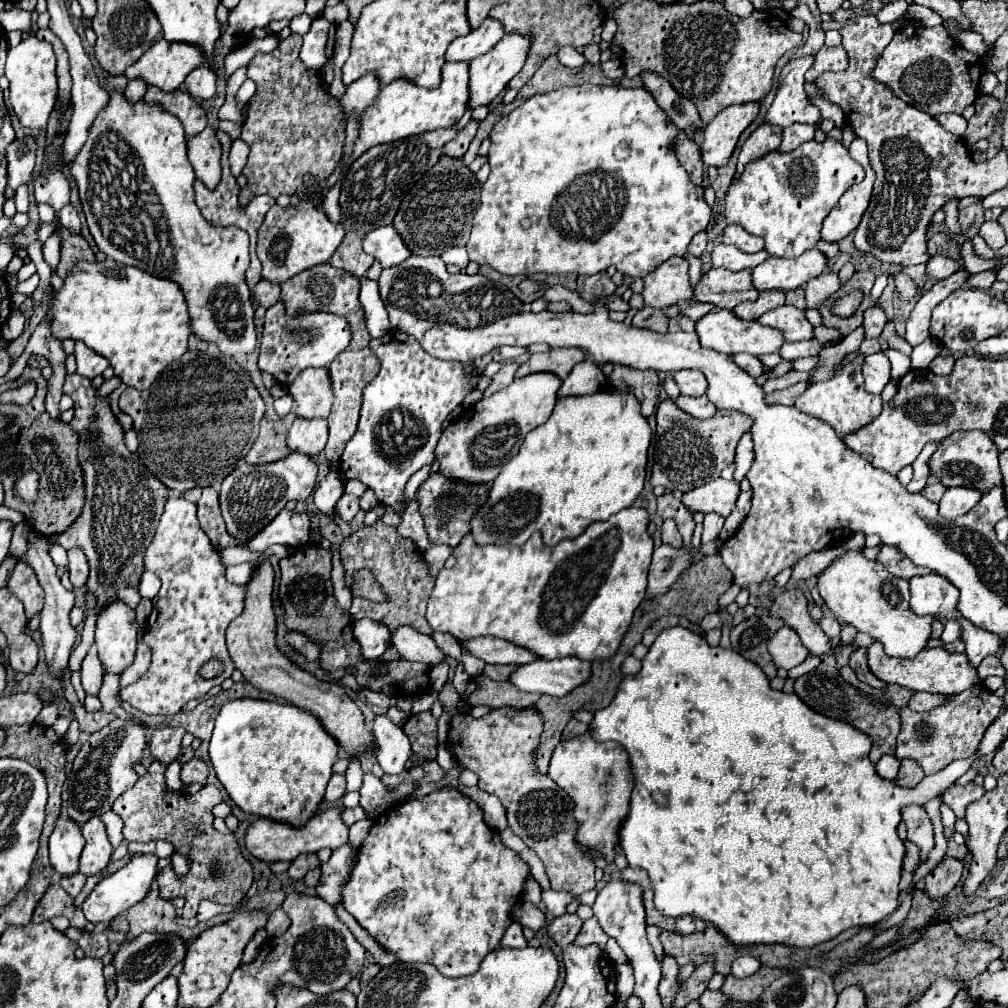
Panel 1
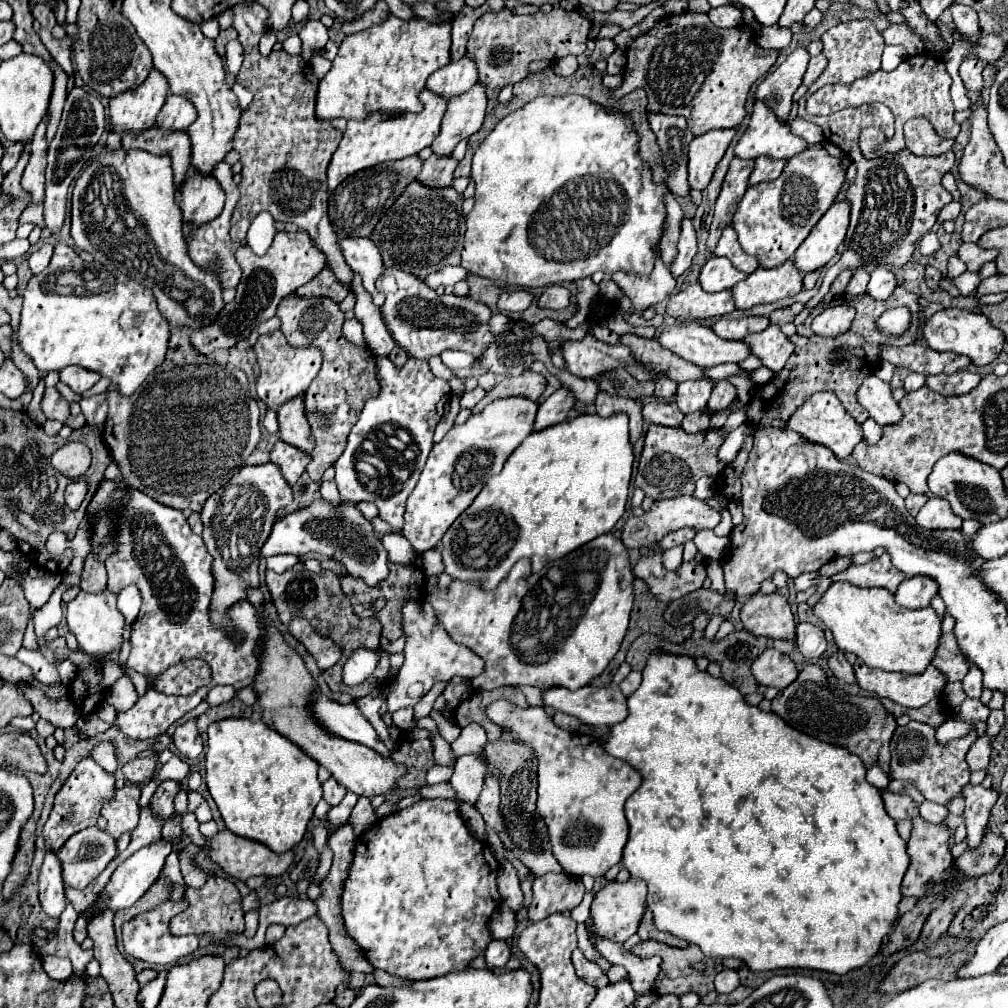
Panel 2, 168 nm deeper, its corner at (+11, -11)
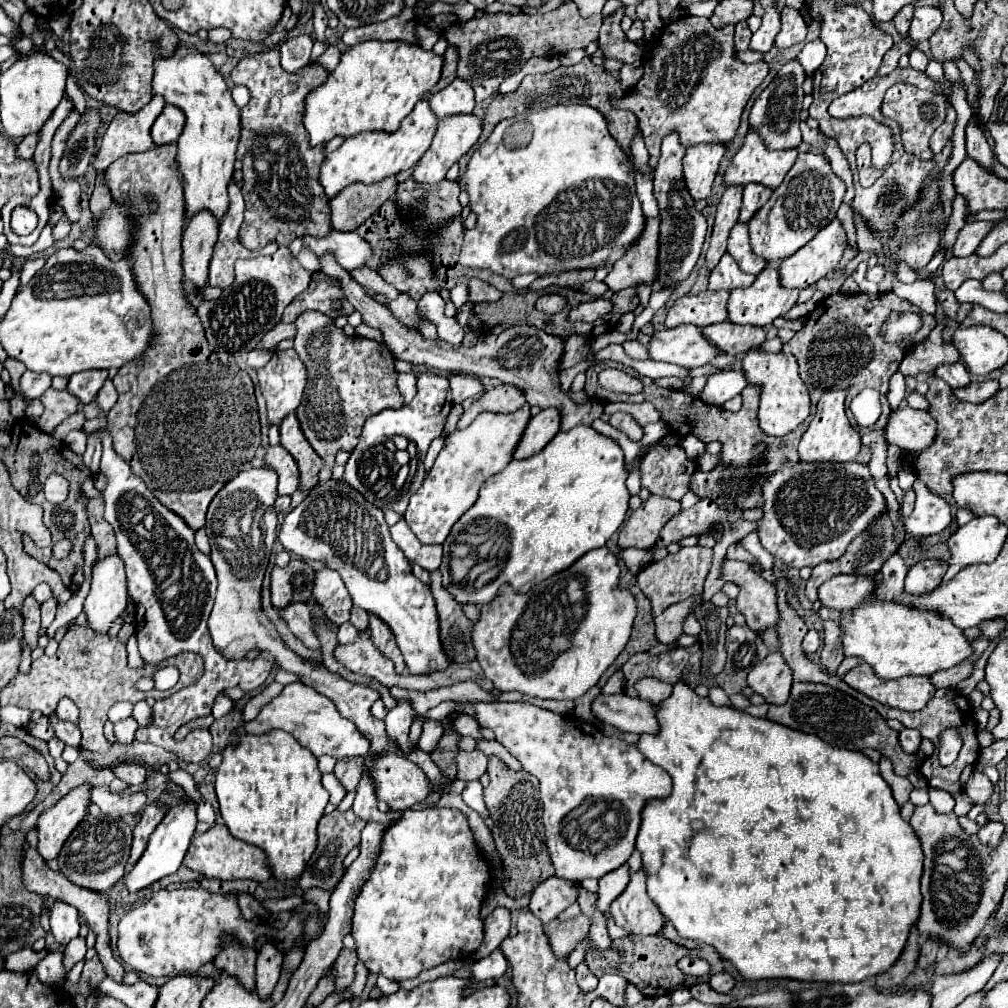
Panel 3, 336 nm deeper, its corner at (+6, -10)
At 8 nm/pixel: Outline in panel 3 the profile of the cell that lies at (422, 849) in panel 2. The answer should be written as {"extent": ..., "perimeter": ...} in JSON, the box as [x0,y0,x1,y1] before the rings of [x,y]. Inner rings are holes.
{"extent":[351,810,489,982],"perimeter":[[[405,810],[403,816],[387,828],[373,874],[355,900],[351,934],[357,942],[359,960],[369,972],[401,982],[447,960],[471,956],[483,938],[483,920],[479,918],[479,910],[489,878],[489,866],[479,858],[469,824],[459,810]]]}

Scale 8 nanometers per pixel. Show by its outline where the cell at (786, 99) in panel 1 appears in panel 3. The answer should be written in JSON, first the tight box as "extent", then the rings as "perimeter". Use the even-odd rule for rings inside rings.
{"extent":[723,132,797,190],"perimeter":[[[749,132],[743,148],[733,156],[723,174],[723,186],[747,186],[751,182],[775,190],[797,158],[797,150],[765,150],[757,132]]]}

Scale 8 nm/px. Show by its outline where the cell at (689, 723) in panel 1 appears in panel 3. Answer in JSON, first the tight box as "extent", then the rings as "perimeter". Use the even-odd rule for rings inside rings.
{"extent":[637,682,923,984],"perimeter":[[[677,682],[673,686],[673,694],[661,702],[661,734],[643,734],[637,748],[645,754],[645,758],[667,770],[673,778],[671,796],[665,800],[653,800],[645,806],[637,836],[637,850],[643,856],[643,870],[647,870],[647,892],[651,900],[683,938],[701,940],[713,946],[747,980],[787,978],[803,982],[847,984],[879,976],[897,962],[907,944],[911,928],[919,920],[923,850],[911,824],[901,818],[899,806],[887,782],[881,778],[875,762],[861,752],[833,748],[815,734],[777,726],[775,722],[767,722],[767,718],[753,718],[751,714],[735,708],[717,708],[707,698],[699,698],[683,682]]]}

